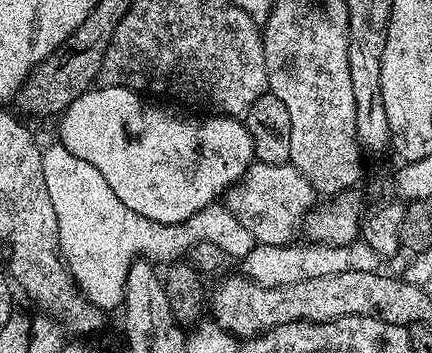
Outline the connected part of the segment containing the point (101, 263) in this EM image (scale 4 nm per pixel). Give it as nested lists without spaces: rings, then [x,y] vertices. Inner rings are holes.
[[[60,142],[47,146],[42,158],[47,192],[58,220],[62,258],[86,301],[107,312],[124,303],[127,272],[137,259],[169,264],[188,255],[195,244],[211,240],[230,259],[240,260],[255,245],[251,232],[235,220],[224,204],[203,208],[180,226],[165,226],[127,208],[87,160],[79,160],[79,156],[72,155]]]

